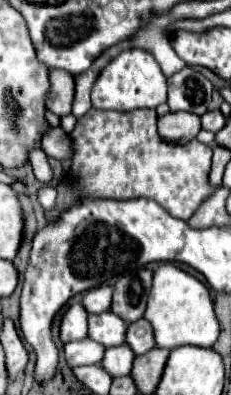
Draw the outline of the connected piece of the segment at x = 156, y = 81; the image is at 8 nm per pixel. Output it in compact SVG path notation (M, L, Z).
M141 49L123 51L99 75L91 93L91 101L95 109L113 109L113 111L133 111L143 107L155 109L157 105L167 101L167 77L163 75L155 57L151 57L147 51Z

